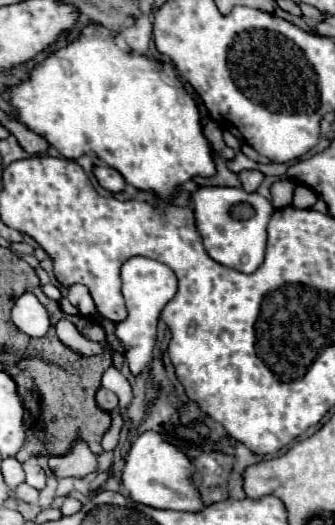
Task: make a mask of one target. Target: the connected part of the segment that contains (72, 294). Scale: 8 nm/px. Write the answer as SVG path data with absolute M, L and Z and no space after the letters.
M73 285L73 287L69 287L67 293L69 293L67 297L69 297L71 305L75 305L75 307L79 309L79 315L83 315L83 317L95 315L95 305L93 305L93 299L91 299L87 287Z

